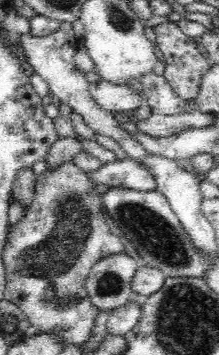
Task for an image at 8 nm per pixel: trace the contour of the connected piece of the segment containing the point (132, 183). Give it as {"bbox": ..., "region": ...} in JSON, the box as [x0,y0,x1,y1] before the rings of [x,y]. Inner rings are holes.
{"bbox":[88,159,157,191],"region":[[[130,159],[106,163],[95,173],[88,174],[93,185],[103,184],[107,187],[123,187],[136,191],[156,191],[157,181],[143,166]]]}

